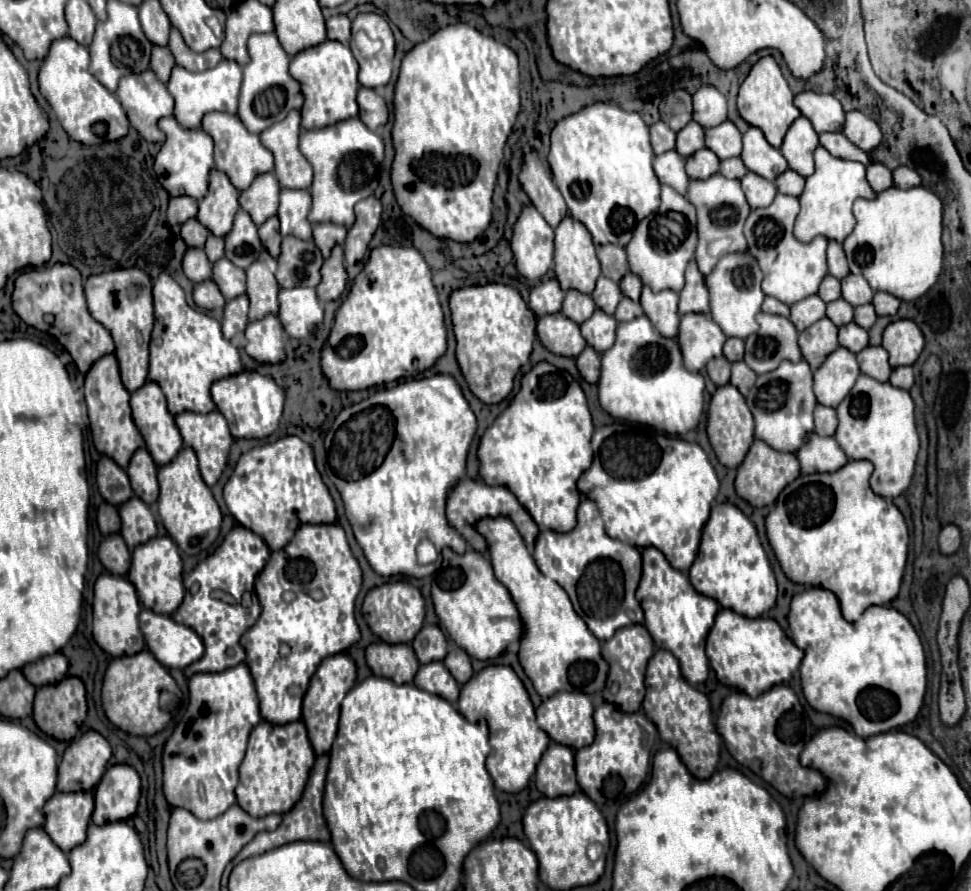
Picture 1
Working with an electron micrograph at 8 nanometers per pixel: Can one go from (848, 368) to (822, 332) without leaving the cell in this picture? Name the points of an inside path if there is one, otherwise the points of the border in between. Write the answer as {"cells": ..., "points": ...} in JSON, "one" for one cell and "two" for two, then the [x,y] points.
{"cells":"two","points":[[813,371],[815,371],[825,361],[825,358],[829,354],[831,354],[833,350],[836,350],[840,345]]}

